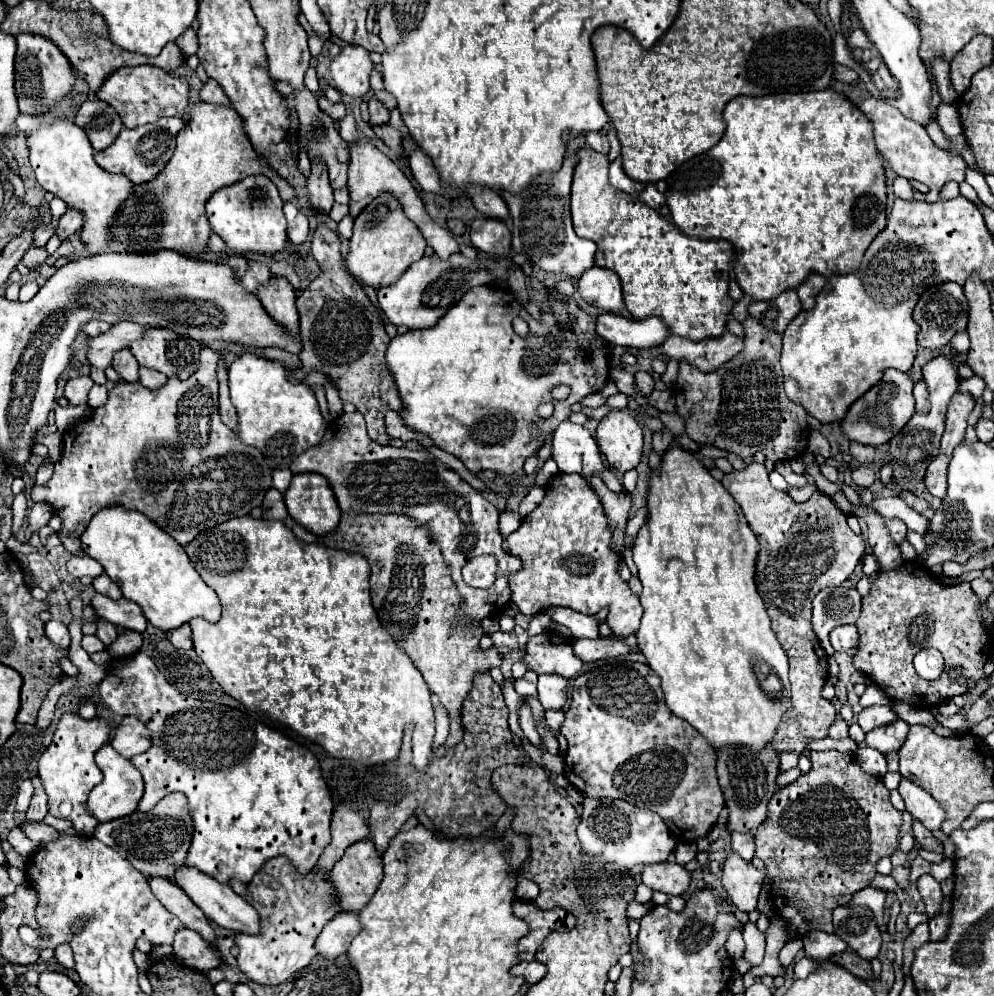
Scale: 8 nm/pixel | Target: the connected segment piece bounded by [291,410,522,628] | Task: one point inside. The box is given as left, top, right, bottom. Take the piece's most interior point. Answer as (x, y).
(367, 478)

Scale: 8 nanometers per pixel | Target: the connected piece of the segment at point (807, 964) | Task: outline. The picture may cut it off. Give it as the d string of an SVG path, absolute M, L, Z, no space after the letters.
M801 958L795 964L795 978L807 978L807 974L815 972L819 968L819 962L813 958Z

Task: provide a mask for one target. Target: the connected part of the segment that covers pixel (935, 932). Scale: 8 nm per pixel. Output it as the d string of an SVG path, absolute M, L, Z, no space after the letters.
M939 914L929 920L929 930L931 930L931 940L941 940L945 936L945 930L949 926L949 914Z

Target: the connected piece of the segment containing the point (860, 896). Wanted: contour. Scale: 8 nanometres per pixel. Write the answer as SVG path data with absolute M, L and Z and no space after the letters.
M871 886L851 894L845 902L841 902L841 906L867 906L867 908L871 908L875 912L877 920L881 920L881 916L883 916L883 904L885 904L885 892L871 888Z

